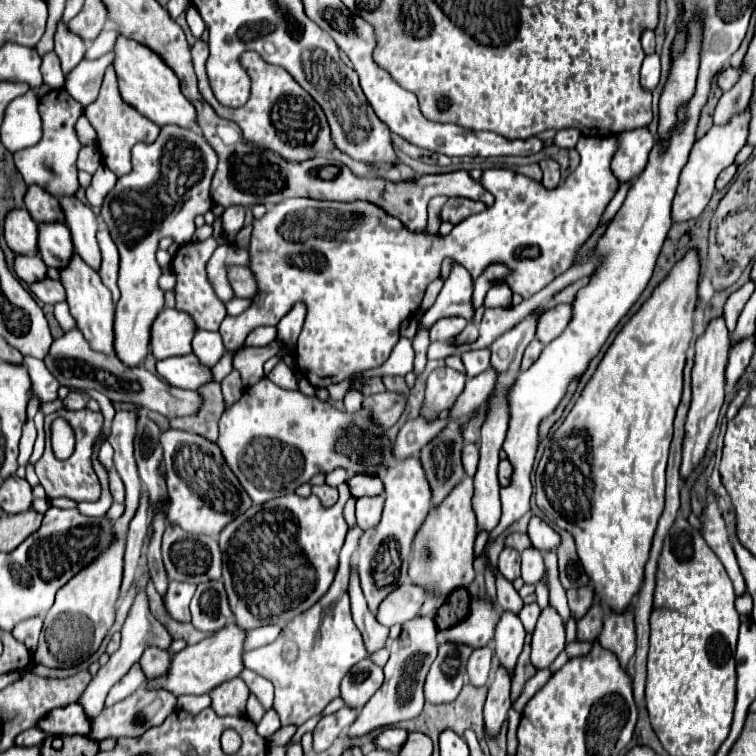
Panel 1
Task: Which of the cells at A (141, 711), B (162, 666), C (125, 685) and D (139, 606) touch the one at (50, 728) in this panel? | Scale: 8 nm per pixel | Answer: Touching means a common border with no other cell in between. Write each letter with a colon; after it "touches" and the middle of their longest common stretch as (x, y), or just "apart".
A: touches (91, 727)
B: apart
C: apart
D: touches (84, 710)

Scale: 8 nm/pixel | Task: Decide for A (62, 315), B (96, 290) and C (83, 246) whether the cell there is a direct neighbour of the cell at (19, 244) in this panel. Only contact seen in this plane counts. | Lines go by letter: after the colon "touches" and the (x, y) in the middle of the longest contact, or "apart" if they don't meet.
A: apart
B: apart
C: apart

